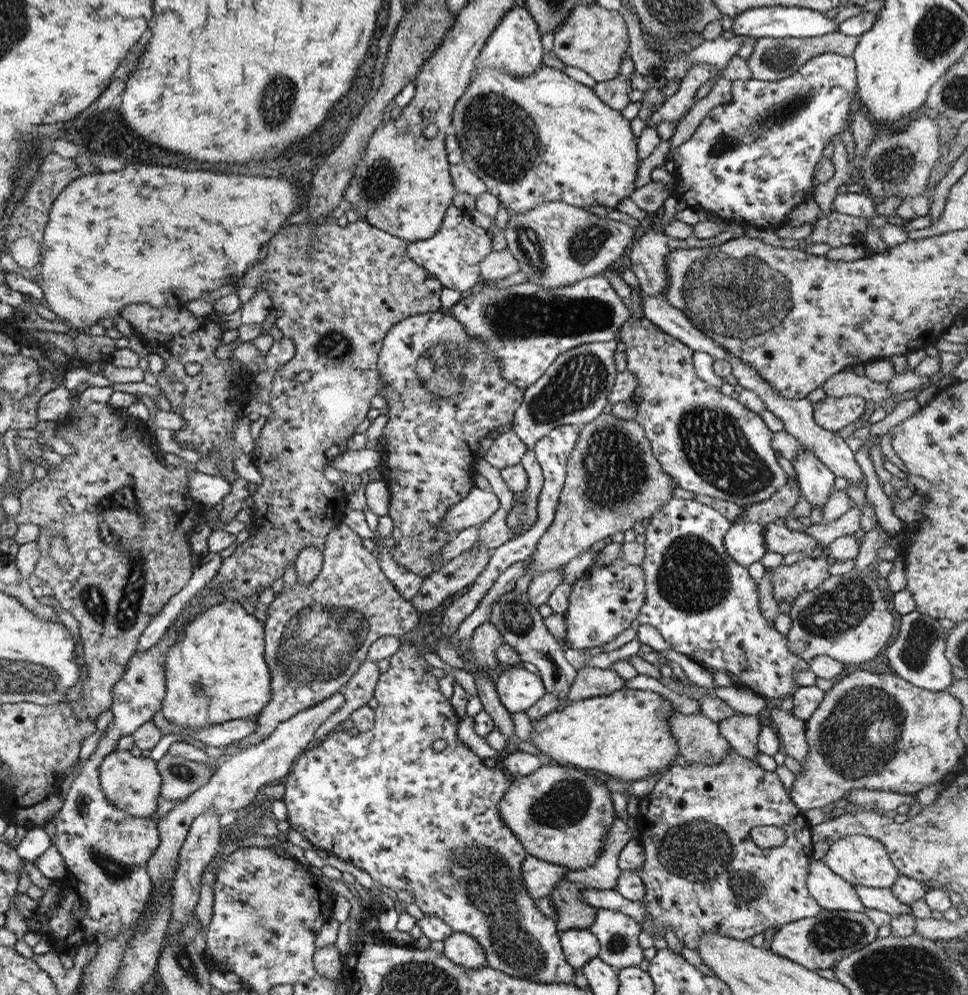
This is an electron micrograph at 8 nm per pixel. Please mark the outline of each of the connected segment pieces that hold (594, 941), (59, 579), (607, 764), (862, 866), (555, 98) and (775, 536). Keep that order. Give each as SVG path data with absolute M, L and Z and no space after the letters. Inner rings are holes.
M588 929L559 931L560 944L570 966L581 970L588 961L598 956L600 942Z
M92 401L88 405L73 406L67 418L68 425L62 425L62 434L64 440L69 443L76 450L73 454L64 456L64 459L60 464L53 464L47 474L41 480L36 480L34 483L26 487L19 495L19 501L21 502L21 510L14 516L14 522L16 524L40 524L40 530L42 530L42 554L36 564L36 572L38 578L46 582L52 590L54 590L54 597L59 604L65 608L74 618L78 621L81 643L84 647L84 660L86 661L86 679L81 683L81 692L83 694L80 701L74 701L71 704L71 710L73 716L78 721L94 721L98 720L98 716L106 712L105 709L111 709L111 702L114 700L113 687L118 680L126 673L127 666L130 660L135 656L138 645L138 638L140 634L148 624L150 620L161 612L162 608L166 606L166 602L178 594L181 588L186 586L192 570L196 563L192 561L192 545L190 545L191 535L198 530L196 518L203 514L205 506L201 503L197 503L192 499L190 491L188 491L188 475L186 475L186 466L178 464L178 466L167 464L162 457L162 453L159 448L152 441L152 430L147 428L146 423L141 424L138 419L135 419L127 410L114 409L110 404ZM52 532L64 533L64 539L66 539L66 549L70 551L71 564L66 570L62 570L50 556L50 546L48 546L48 534Z
M636 689L616 690L607 696L595 696L572 702L564 711L556 710L540 721L534 721L530 741L558 764L574 764L583 769L598 770L621 782L631 783L655 774L665 774L677 764L675 761L679 754L678 741L669 724L675 712L672 703L658 692Z
M848 835L832 842L823 860L832 872L844 878L854 887L891 888L898 880L898 876L901 875L892 863L888 849L884 844L876 838L866 835Z
M542 64L542 68L538 68L536 72L532 72L528 76L515 76L514 74L506 74L506 70L502 70L500 66L498 68L494 68L494 66L492 68L490 66L475 68L472 82L456 102L454 110L450 127L451 131L458 137L463 152L463 164L486 184L488 193L494 194L500 203L504 203L510 209L510 216L526 214L528 210L532 210L544 202L564 202L580 209L592 207L594 204L606 209L616 209L616 206L623 200L631 198L633 189L636 190L635 182L640 162L638 160L638 146L636 145L637 137L632 133L630 120L627 120L619 110L614 110L606 105L593 88L568 77L561 70Z
M775 523L766 524L764 543L766 543L767 551L772 551L782 556L800 552L800 554L805 554L805 557L810 557L814 548L824 547L818 543L818 539L810 536L805 531L791 530L784 525L779 526Z

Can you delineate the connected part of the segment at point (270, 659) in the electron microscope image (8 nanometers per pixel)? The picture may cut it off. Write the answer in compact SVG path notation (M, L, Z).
M341 521L329 530L318 576L308 586L296 580L293 586L283 588L268 604L266 616L264 657L272 674L272 694L270 703L257 715L256 732L232 744L220 758L207 756L191 741L175 741L167 754L204 761L210 769L217 769L226 758L260 743L280 722L341 691L378 638L402 637L420 625L417 608L384 575L377 558L363 545L363 538Z

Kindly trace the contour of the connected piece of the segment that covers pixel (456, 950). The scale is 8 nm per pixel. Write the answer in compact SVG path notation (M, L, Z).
M453 931L444 940L443 953L450 958L454 964L464 968L480 970L487 964L487 958L483 946L470 934L462 931Z

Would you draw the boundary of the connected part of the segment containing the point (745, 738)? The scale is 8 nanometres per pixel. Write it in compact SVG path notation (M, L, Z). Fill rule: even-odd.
M737 713L735 716L718 723L720 735L724 736L731 748L738 754L756 762L758 756L758 735L763 728L758 715L742 715Z

